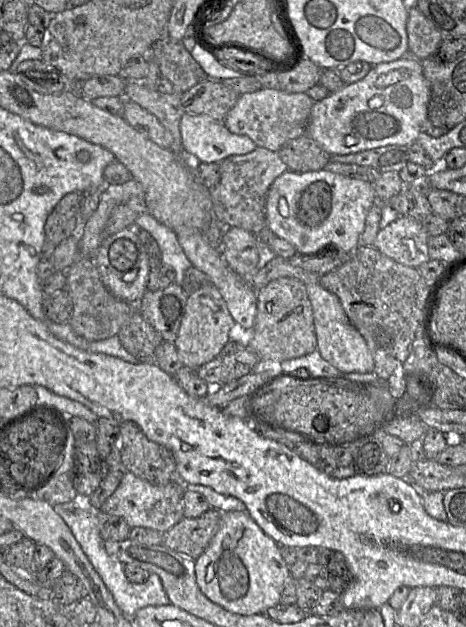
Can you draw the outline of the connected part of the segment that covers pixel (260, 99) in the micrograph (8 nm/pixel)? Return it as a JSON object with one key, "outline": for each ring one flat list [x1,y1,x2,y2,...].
{"outline":[[261,88,240,95,223,123,232,133,249,137,257,147,278,152,287,141,307,133,313,104,314,101,305,92,287,93,280,89]]}

